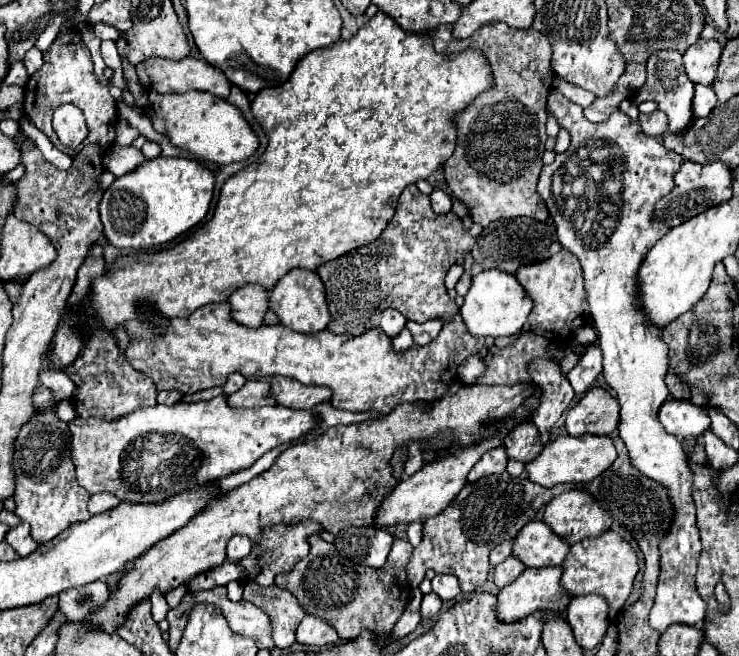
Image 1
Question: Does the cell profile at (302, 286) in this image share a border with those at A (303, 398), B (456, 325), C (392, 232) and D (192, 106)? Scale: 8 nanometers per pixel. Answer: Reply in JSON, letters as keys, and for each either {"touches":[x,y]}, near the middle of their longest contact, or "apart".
{"A":"apart","B":{"touches":[301,332]},"C":{"touches":[325,298]},"D":"apart"}

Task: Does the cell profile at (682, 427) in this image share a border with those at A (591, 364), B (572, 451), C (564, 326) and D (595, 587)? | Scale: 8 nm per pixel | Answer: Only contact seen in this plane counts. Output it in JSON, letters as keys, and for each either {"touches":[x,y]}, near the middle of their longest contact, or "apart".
{"A":"apart","B":"apart","C":"apart","D":"apart"}

